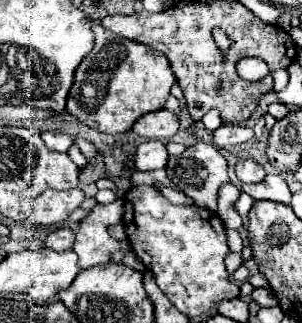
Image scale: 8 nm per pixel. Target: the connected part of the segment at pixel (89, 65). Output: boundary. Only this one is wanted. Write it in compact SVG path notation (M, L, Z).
M93 25L95 47L77 67L73 87L67 95L65 111L79 119L83 125L101 133L125 133L145 113L153 113L165 107L169 89L175 83L175 75L163 53L149 45L129 41L113 31Z

